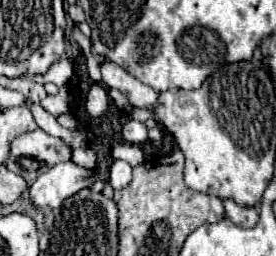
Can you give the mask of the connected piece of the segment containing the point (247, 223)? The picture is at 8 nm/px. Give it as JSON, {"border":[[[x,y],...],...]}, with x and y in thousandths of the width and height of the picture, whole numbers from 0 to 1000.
{"border":[[[815,777],[808,785],[815,801],[815,848],[837,855],[851,879],[873,879],[873,887],[917,887],[938,855],[938,832],[924,809],[888,809],[888,801],[866,801],[851,793],[844,777]]]}

